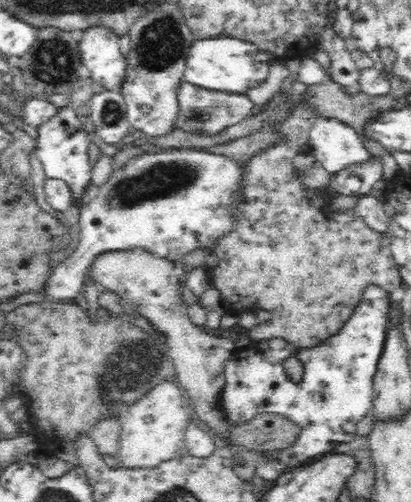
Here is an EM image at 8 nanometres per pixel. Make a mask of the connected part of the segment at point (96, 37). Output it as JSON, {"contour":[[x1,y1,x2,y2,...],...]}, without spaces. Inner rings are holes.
{"contour":[[96,27,79,35,82,58,91,73,90,81,103,89,120,84,127,60,120,52,119,37,106,27]]}

